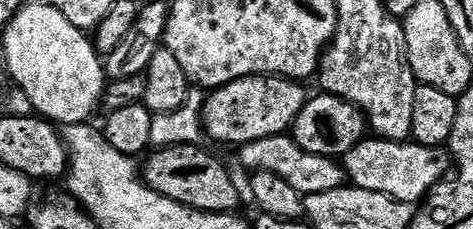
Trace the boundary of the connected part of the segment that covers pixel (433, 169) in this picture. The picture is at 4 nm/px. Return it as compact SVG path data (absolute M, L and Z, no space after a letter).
M367 136L360 144L356 144L356 148L347 152L340 165L349 185L392 196L392 200L418 204L425 199L433 186L451 173L452 158L445 149L437 146L420 146L413 140L389 142L387 138Z

